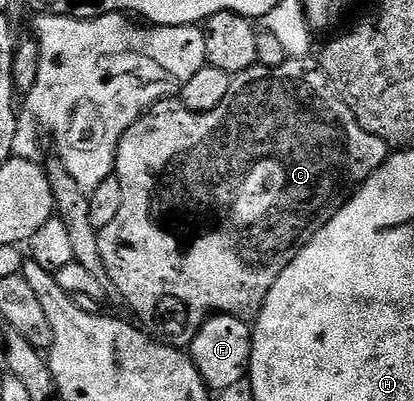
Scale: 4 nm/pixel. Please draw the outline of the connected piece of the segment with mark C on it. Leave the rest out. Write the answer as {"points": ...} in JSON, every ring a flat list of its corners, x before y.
{"points":[[288,58,276,68,256,66,238,72,231,77,229,94,225,94,219,105,208,112,191,112,178,98,158,100,137,118,137,122,133,122,133,126,129,126,129,130,125,130,115,152,113,173,120,184,119,205,113,222,98,233,100,252,112,285,122,296,122,303,127,303,139,315,138,323,152,337,175,346,190,346,197,330,212,314,247,318,258,313,273,282,281,278,285,266,289,266,289,262,293,262,293,258,297,258,307,243,333,219,351,193,386,162,389,155,386,142,359,125,349,106,345,106,345,102,335,93,322,67,311,62,307,58]]}

